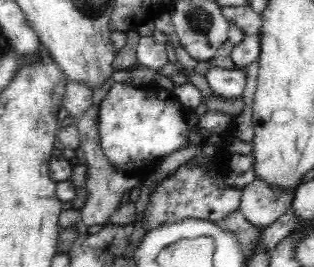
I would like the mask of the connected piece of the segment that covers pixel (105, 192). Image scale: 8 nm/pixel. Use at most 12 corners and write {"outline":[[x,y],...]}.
{"outline":[[97,105],[76,124],[85,155],[83,224],[102,226],[140,184],[99,146]]}

